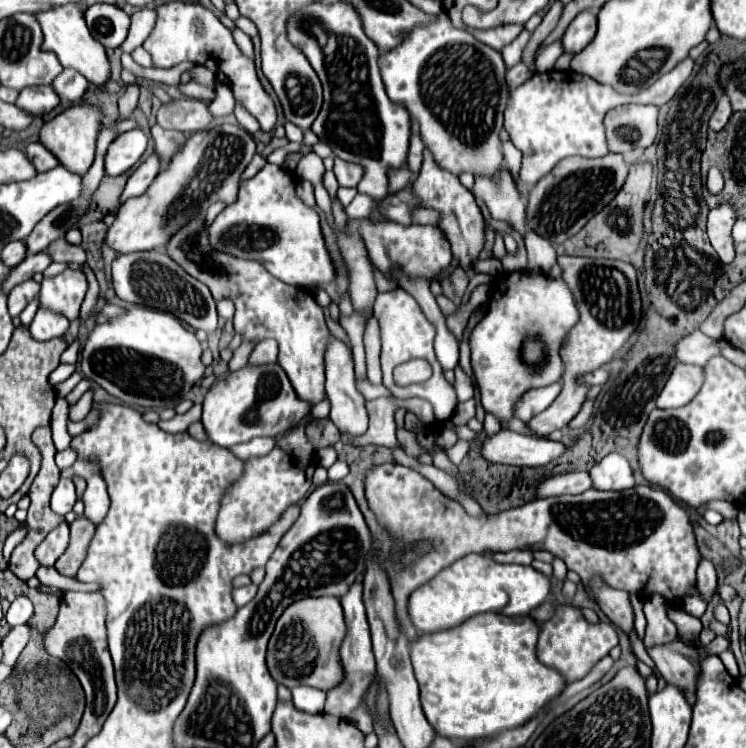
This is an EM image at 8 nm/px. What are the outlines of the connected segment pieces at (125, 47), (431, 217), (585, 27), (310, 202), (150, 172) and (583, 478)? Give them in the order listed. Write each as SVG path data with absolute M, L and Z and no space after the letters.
M140 9L140 11L136 11L134 15L132 15L132 25L130 25L130 33L128 33L128 37L126 37L126 41L122 43L122 53L128 53L128 55L132 55L132 51L136 49L136 47L140 47L144 41L146 41L146 37L152 33L152 29L154 29L154 25L156 25L156 11L154 9Z
M414 209L412 221L422 223L422 225L438 225L438 213L426 211L426 209Z
M586 9L582 13L578 13L574 17L574 21L568 25L564 37L562 37L562 45L564 45L564 51L570 51L570 53L580 53L590 41L592 37L596 35L596 15L594 11Z
M300 181L300 183L296 185L296 195L298 195L308 207L314 207L314 189L312 189L312 185L310 185L308 181Z
M150 155L128 179L126 187L124 187L124 193L120 197L120 203L132 199L132 197L138 197L142 193L146 193L146 189L152 185L152 181L158 177L160 173L160 165L158 165L158 157Z
M564 473L554 475L538 487L538 497L552 497L552 495L578 495L592 489L590 473Z

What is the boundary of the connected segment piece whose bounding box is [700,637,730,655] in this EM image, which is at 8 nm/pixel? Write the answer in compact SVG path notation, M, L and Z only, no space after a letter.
M716 637L708 647L704 647L704 649L700 649L700 653L714 653L714 655L718 655L720 651L724 651L724 649L728 649L728 645L730 645L730 641L728 641L728 637Z

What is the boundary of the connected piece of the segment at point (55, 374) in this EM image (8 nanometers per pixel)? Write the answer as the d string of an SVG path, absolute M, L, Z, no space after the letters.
M58 365L58 367L50 373L50 383L52 383L52 385L58 385L58 383L62 383L64 379L68 379L74 371L76 371L76 365Z

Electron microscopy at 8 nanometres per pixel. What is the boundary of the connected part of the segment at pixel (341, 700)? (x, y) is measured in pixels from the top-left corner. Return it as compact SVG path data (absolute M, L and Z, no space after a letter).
M354 583L350 587L350 591L340 601L342 601L342 607L344 607L344 617L346 617L346 627L348 627L348 635L346 635L346 641L342 643L340 657L342 657L342 665L346 669L348 679L342 685L338 685L338 689L332 689L328 693L324 713L336 715L336 717L346 717L346 713L350 713L352 709L358 707L358 701L362 699L362 693L374 681L376 663L374 663L374 653L372 653L370 625L368 625L368 617L366 617L366 607L364 607L364 601L362 601L362 583Z

